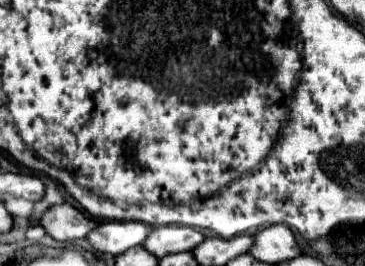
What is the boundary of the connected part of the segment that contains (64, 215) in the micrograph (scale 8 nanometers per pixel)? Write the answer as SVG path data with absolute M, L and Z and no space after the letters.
M68 203L50 207L38 223L40 227L44 227L46 235L50 235L56 241L82 239L92 227L96 227L94 219L86 217L82 211L74 209Z

